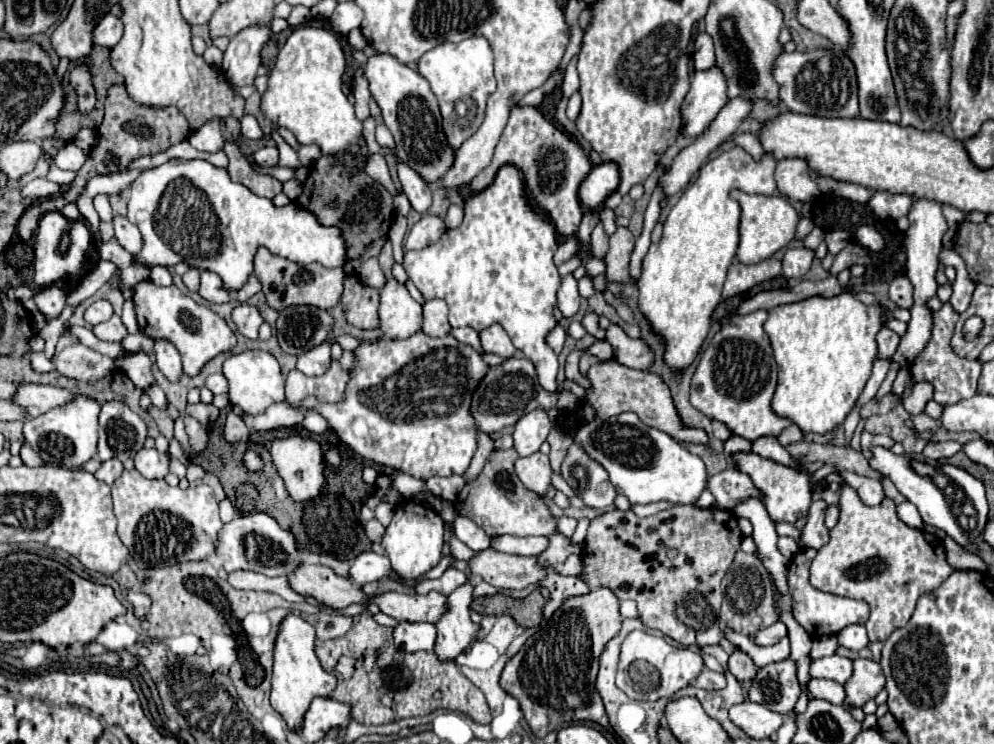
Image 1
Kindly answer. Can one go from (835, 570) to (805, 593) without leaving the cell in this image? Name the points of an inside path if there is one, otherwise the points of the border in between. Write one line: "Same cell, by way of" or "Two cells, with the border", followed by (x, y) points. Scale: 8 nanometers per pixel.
Two cells, with the border (817, 550), (816, 558), (812, 561), (809, 570), (810, 585), (824, 593), (866, 601), (870, 606), (871, 613), (868, 622), (865, 624)

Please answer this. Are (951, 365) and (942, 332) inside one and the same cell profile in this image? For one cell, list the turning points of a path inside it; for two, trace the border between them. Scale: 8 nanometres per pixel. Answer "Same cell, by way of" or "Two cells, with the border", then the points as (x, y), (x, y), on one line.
Same cell, by way of (942, 350)

